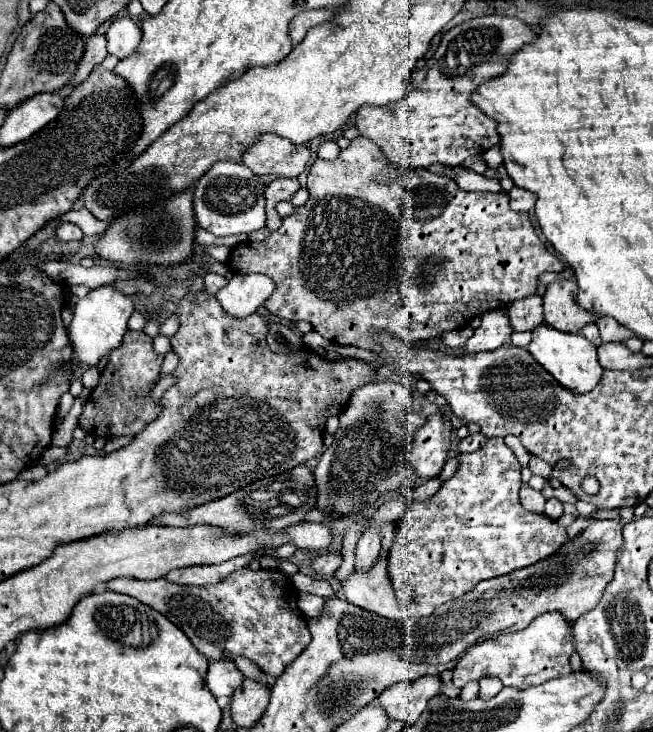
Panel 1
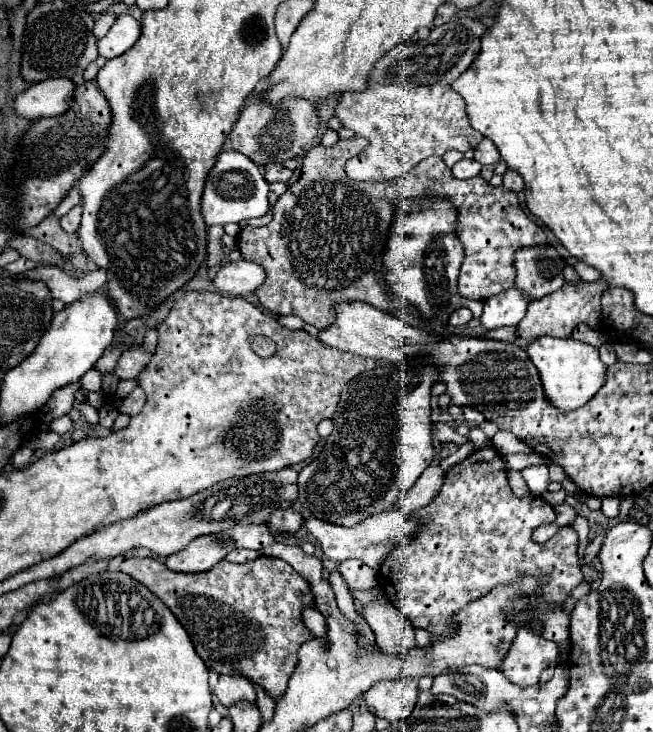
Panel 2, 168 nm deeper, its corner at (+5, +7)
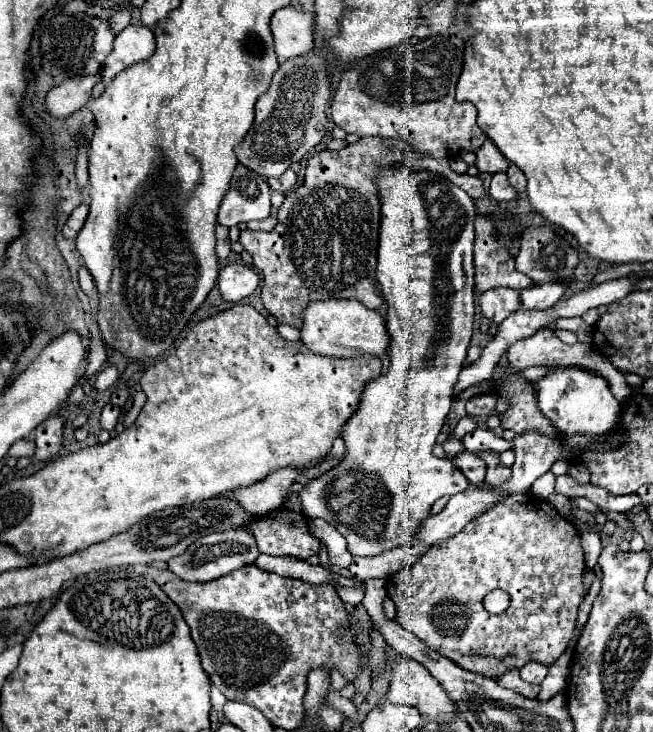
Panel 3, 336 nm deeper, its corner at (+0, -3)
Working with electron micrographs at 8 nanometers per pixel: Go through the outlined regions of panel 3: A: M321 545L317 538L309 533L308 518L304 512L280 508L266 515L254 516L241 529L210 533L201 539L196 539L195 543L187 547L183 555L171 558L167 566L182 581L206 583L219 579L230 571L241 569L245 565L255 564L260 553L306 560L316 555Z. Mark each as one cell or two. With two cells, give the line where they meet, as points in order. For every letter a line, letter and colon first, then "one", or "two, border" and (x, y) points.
A: two, border (243, 527), (253, 535), (260, 552)

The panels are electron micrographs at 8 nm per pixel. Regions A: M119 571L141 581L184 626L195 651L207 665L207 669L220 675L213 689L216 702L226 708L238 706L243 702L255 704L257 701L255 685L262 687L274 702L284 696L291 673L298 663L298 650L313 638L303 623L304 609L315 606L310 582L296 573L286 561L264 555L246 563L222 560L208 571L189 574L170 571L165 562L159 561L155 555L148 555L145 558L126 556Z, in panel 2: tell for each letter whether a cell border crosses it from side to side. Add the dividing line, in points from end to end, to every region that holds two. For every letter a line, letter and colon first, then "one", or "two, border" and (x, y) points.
A: two, border (220, 675), (237, 674), (245, 676), (254, 685)

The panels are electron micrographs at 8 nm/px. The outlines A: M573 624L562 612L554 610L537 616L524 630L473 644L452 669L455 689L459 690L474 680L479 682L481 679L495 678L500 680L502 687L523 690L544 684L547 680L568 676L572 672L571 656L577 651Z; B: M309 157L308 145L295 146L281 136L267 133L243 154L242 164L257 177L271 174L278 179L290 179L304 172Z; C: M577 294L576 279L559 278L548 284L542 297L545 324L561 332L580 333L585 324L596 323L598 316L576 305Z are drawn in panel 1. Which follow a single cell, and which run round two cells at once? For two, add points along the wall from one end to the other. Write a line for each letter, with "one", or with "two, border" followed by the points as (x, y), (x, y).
A: one
B: one
C: one

